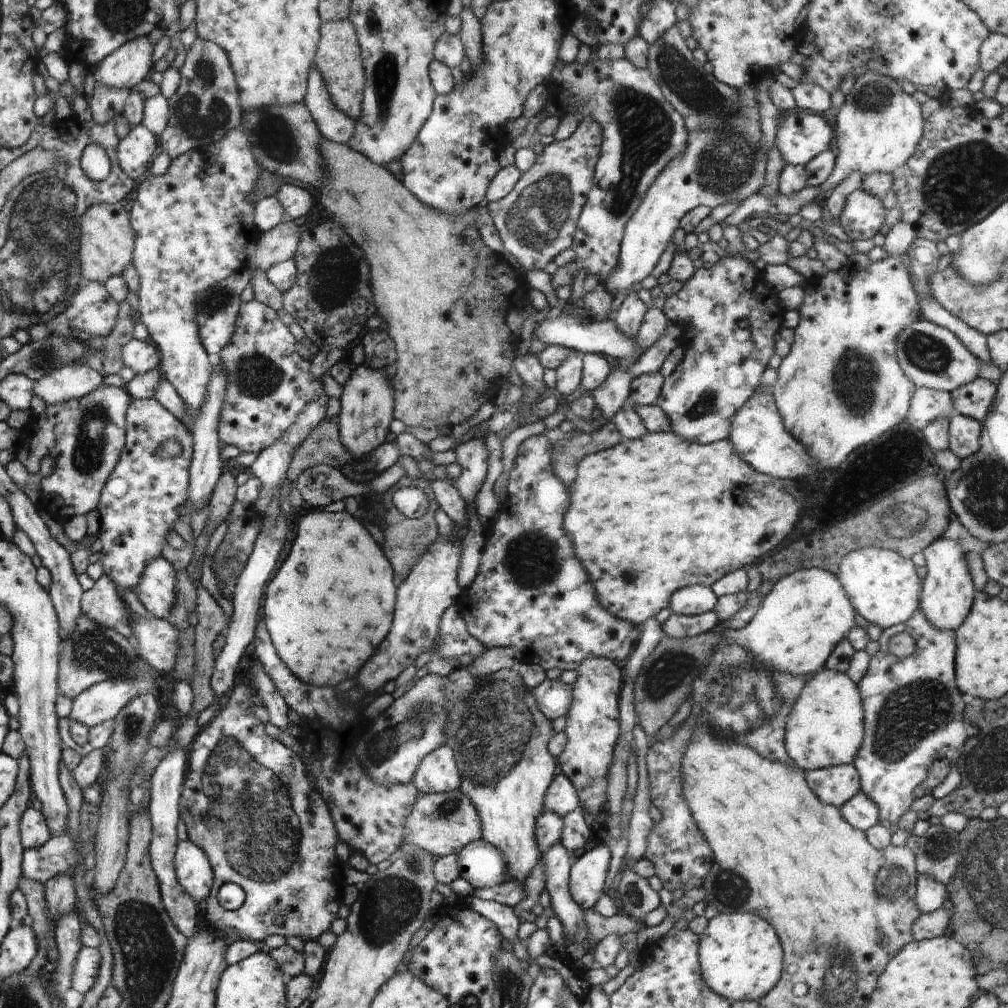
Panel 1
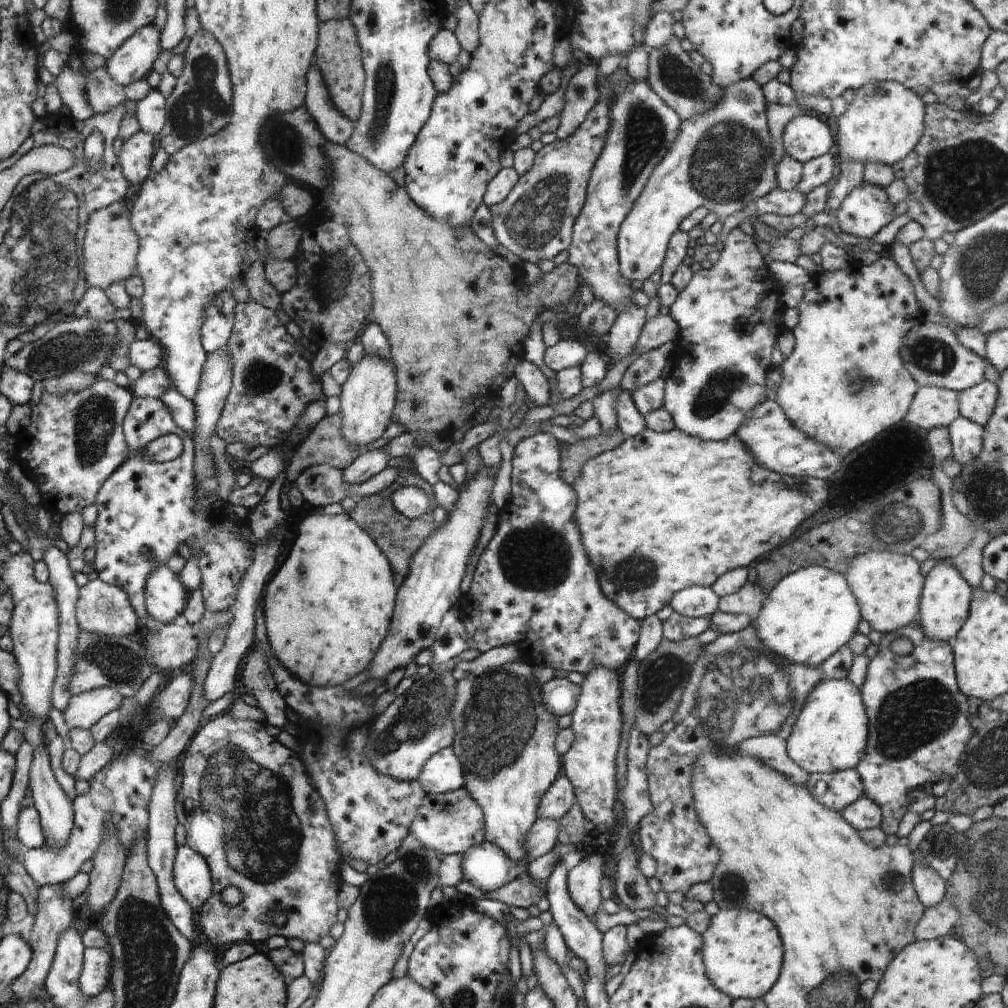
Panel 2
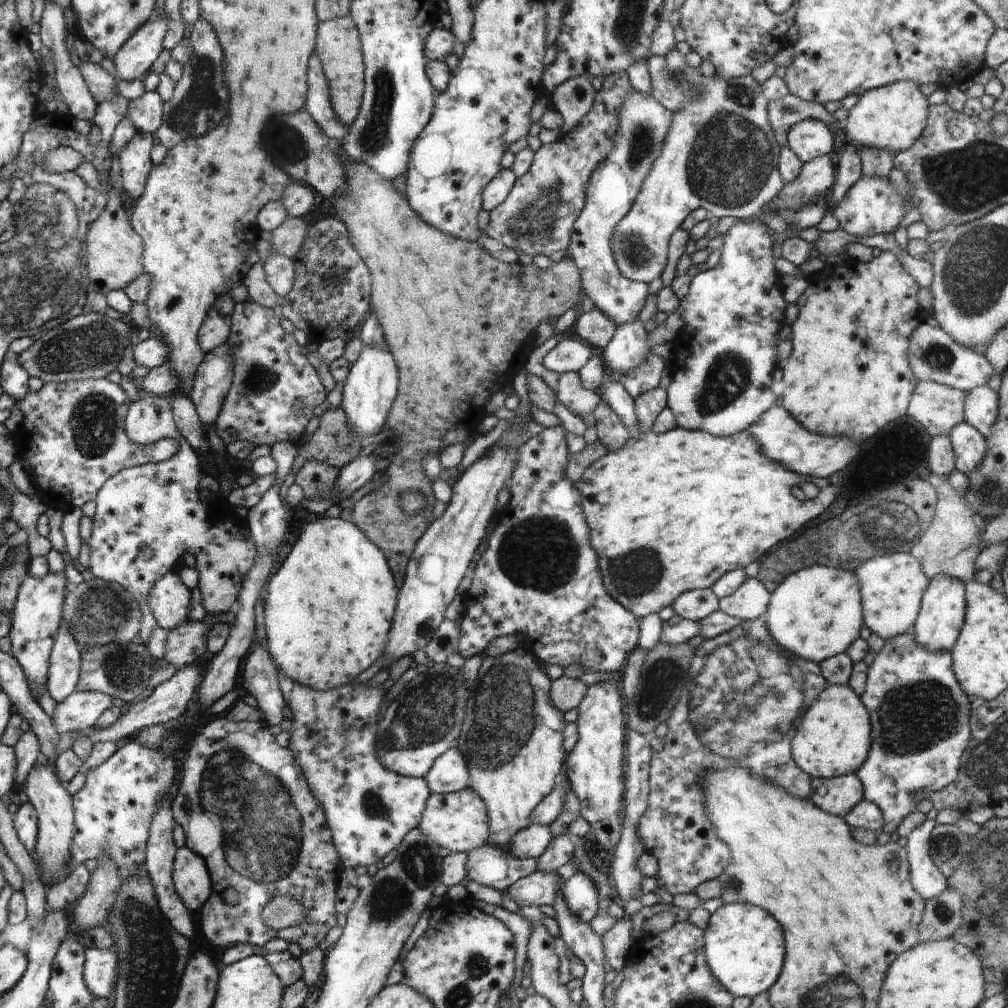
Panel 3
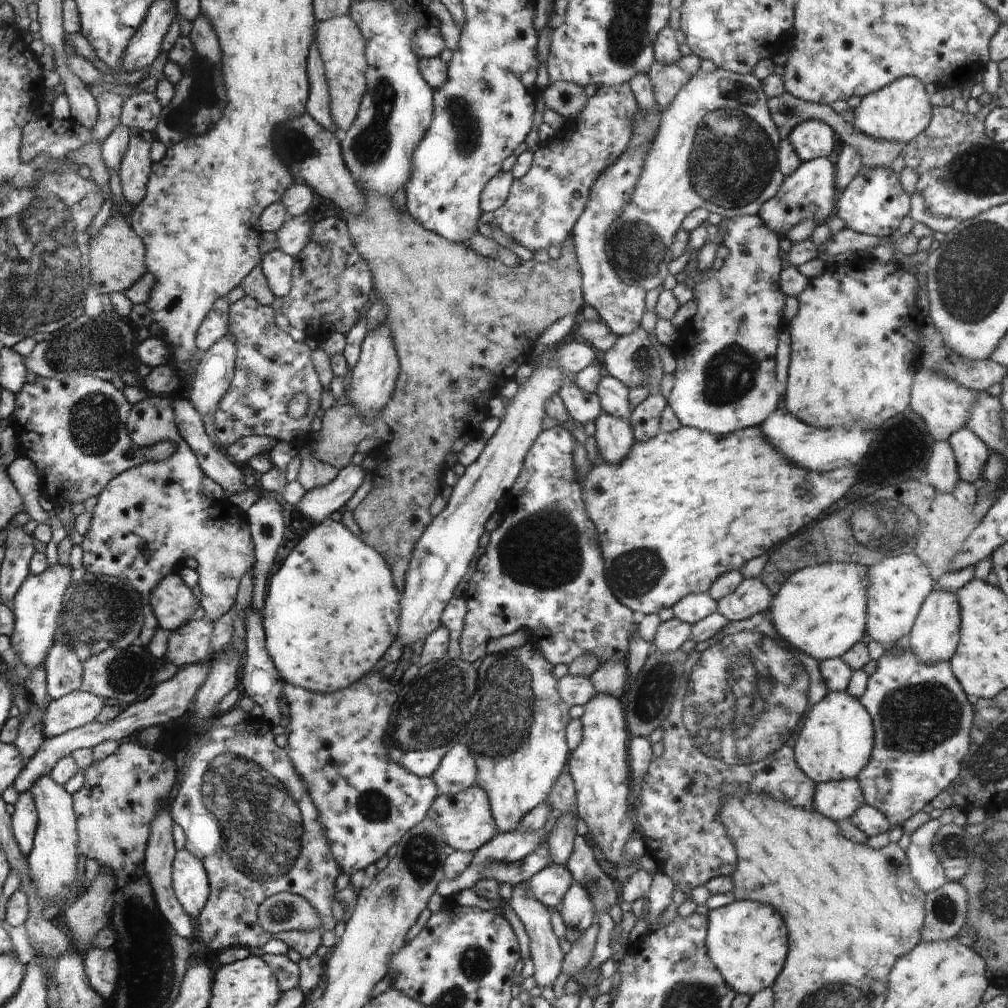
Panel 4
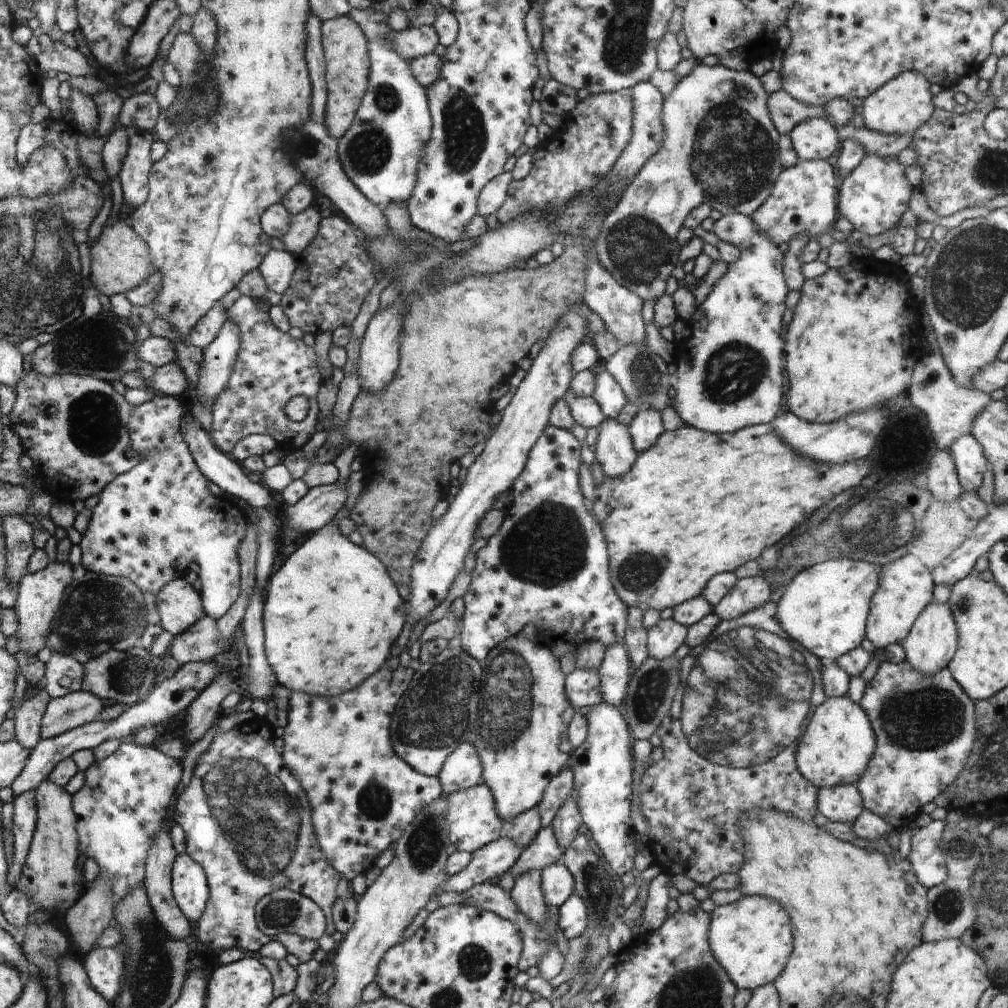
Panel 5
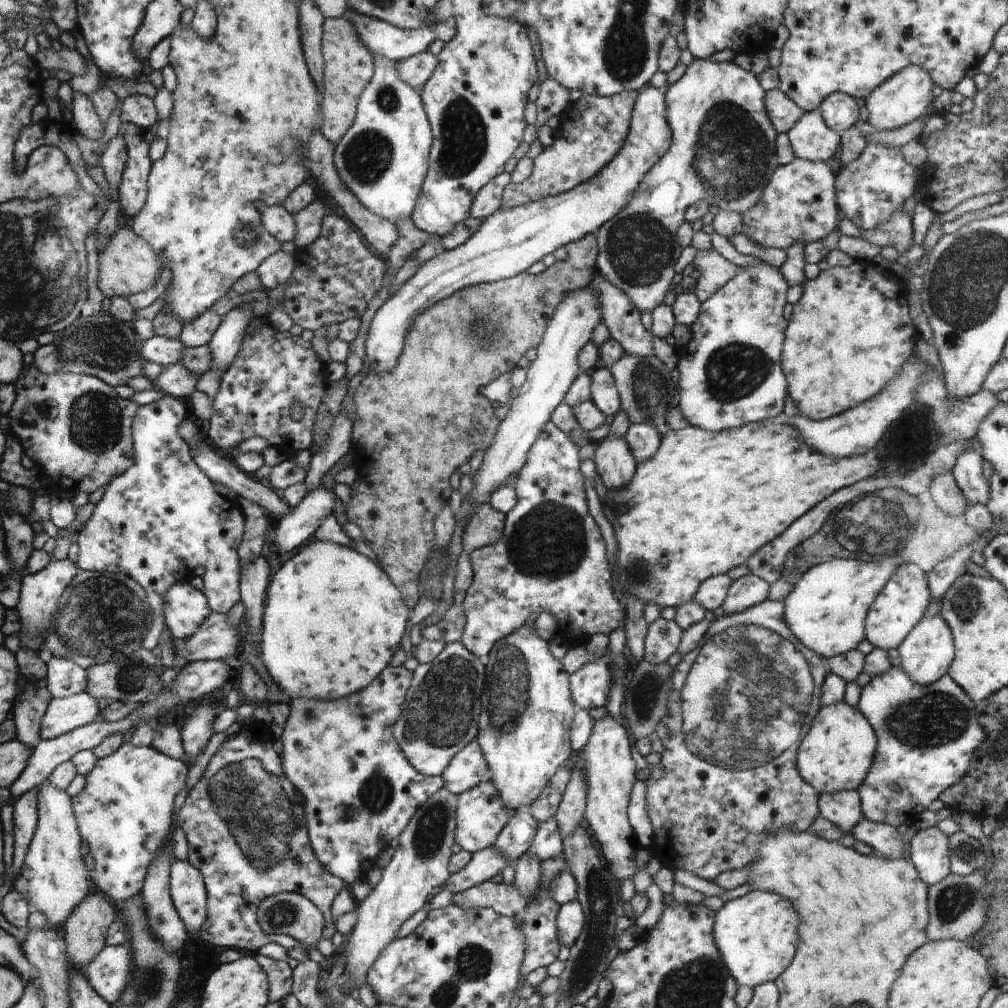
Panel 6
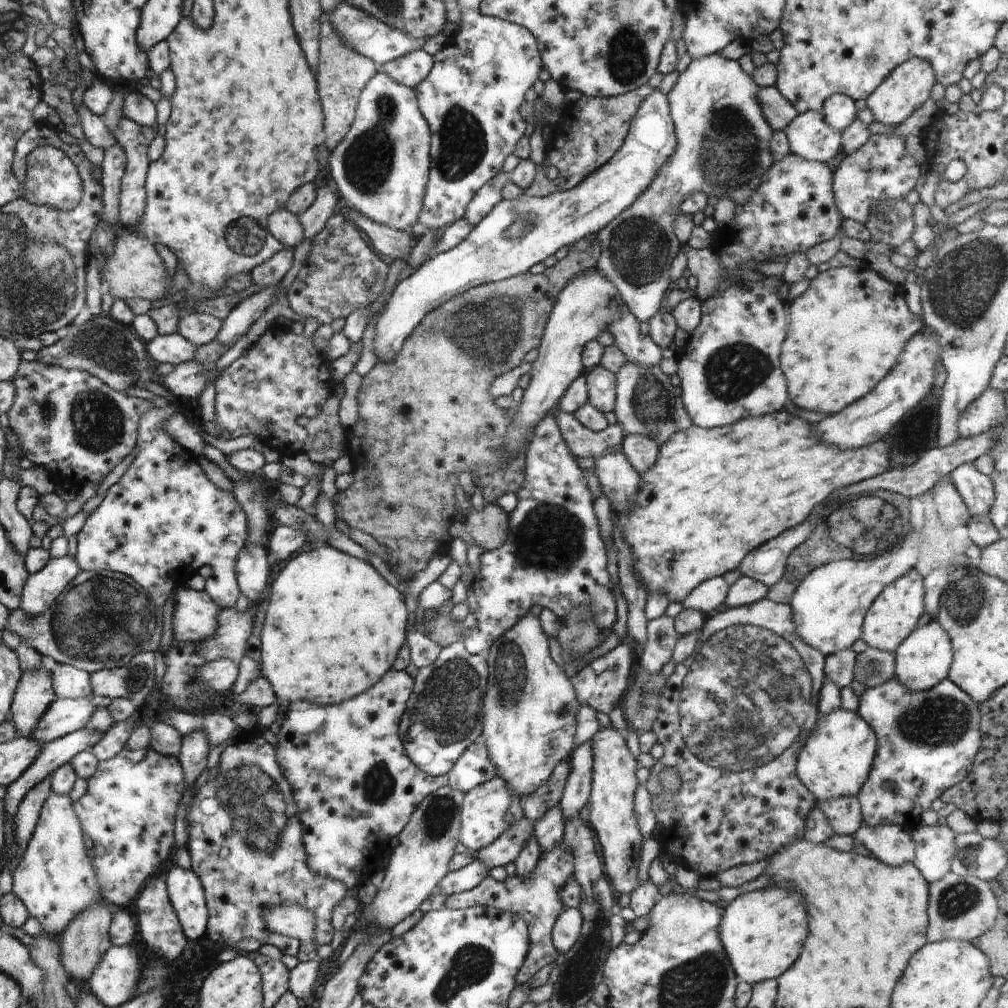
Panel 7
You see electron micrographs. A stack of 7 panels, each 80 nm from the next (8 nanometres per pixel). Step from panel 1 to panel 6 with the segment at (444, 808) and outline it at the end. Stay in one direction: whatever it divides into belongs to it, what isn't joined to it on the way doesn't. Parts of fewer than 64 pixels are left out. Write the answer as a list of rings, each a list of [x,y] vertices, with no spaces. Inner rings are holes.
[[[484,780],[474,788],[457,795],[455,842],[462,849],[470,851],[470,854],[492,847],[504,826],[517,811],[505,805],[492,781]]]

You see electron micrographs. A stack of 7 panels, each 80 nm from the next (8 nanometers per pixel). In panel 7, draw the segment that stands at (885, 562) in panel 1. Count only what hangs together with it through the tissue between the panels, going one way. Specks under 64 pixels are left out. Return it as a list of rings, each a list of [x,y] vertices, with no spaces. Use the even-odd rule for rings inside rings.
[[[917,570],[898,577],[885,586],[870,605],[863,620],[860,639],[864,640],[868,647],[894,653],[898,645],[916,628],[918,620],[924,614],[924,595],[923,577]]]

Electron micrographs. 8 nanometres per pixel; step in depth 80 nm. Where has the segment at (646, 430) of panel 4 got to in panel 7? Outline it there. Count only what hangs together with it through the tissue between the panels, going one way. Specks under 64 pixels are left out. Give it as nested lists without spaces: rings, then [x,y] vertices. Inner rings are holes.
[[[626,435],[623,438],[621,451],[624,453],[630,466],[637,470],[642,476],[649,471],[656,462],[659,455],[659,446],[655,444],[655,439],[644,435]]]

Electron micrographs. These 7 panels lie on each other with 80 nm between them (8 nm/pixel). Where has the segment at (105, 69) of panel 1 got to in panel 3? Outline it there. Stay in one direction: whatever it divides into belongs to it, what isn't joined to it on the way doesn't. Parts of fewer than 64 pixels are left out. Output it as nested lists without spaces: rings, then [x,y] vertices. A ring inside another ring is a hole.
[[[158,9],[158,14],[146,21],[146,26],[142,25],[142,30],[138,34],[133,34],[130,42],[125,42],[122,48],[113,58],[116,68],[117,80],[138,79],[140,74],[144,74],[158,54],[162,52],[162,38],[166,36],[170,17],[165,9]]]

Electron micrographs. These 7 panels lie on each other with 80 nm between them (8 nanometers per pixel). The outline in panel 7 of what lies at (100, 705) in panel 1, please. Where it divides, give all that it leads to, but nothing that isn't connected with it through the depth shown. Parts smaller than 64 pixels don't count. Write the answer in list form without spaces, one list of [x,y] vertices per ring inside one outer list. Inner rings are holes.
[[[58,697],[40,718],[31,737],[49,743],[74,731],[84,729],[95,711],[97,702],[89,698],[63,699]]]

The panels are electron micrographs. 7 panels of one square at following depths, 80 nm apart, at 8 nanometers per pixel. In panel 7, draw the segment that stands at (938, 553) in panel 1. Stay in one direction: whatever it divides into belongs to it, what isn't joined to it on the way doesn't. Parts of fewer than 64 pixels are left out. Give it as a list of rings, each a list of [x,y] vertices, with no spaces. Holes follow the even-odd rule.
[[[936,620],[914,629],[895,650],[895,678],[910,692],[934,688],[946,679],[953,659],[951,640]]]

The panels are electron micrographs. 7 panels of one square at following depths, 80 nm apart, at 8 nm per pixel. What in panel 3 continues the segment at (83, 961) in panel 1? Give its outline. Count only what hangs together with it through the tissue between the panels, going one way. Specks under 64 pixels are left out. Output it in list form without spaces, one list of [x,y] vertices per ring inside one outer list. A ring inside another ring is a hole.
[[[88,947],[85,949],[83,977],[90,992],[100,999],[107,999],[116,988],[117,968],[120,963],[112,949]]]

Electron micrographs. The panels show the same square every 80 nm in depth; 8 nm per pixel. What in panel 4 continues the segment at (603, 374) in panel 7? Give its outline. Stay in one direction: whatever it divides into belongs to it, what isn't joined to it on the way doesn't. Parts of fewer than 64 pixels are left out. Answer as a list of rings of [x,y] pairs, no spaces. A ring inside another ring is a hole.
[[[603,376],[594,394],[598,396],[601,408],[605,413],[628,420],[632,410],[629,401],[629,388],[613,376]]]

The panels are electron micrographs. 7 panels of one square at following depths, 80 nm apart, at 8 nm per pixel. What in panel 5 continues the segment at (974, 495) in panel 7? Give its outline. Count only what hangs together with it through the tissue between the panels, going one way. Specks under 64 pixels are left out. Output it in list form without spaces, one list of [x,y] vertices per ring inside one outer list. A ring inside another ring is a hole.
[[[970,434],[958,437],[949,450],[963,490],[977,492],[989,468],[982,445]]]

